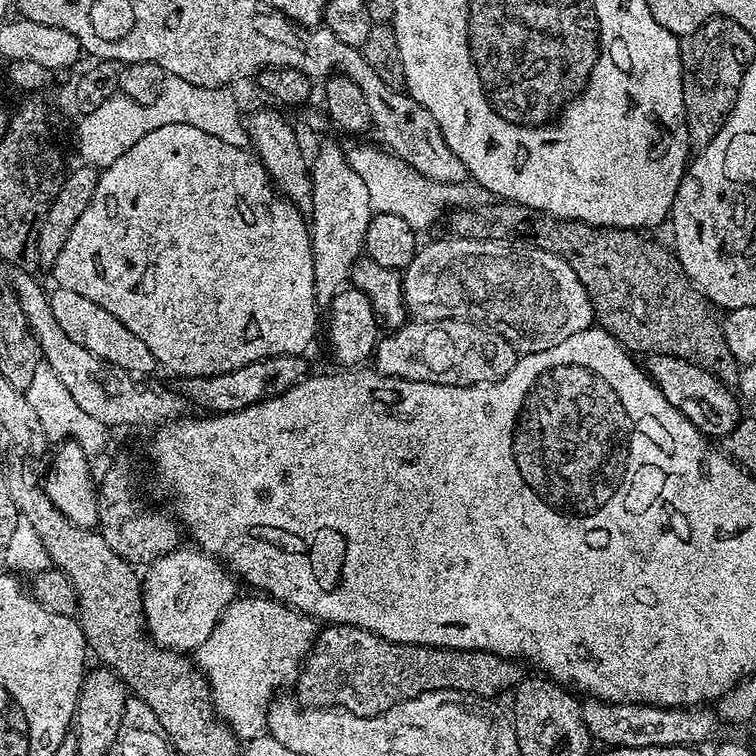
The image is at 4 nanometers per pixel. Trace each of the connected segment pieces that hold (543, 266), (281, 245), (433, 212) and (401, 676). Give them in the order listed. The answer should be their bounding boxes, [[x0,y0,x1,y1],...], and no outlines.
[[403,239,593,354],[50,124,316,377],[347,144,493,230],[294,624,526,716]]

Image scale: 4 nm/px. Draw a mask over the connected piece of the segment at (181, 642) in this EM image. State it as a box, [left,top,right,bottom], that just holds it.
[142,547,238,654]

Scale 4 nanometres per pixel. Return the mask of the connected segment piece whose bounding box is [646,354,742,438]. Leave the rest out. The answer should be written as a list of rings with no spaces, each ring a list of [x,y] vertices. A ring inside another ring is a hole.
[[[652,354],[647,357],[647,360],[646,371],[658,386],[658,390],[662,390],[670,406],[677,408],[685,418],[694,422],[696,429],[705,436],[723,438],[730,435],[740,425],[742,411],[740,412],[739,402],[741,401],[737,393],[729,385],[714,378],[714,374],[702,370],[702,366],[694,366],[677,356]]]

